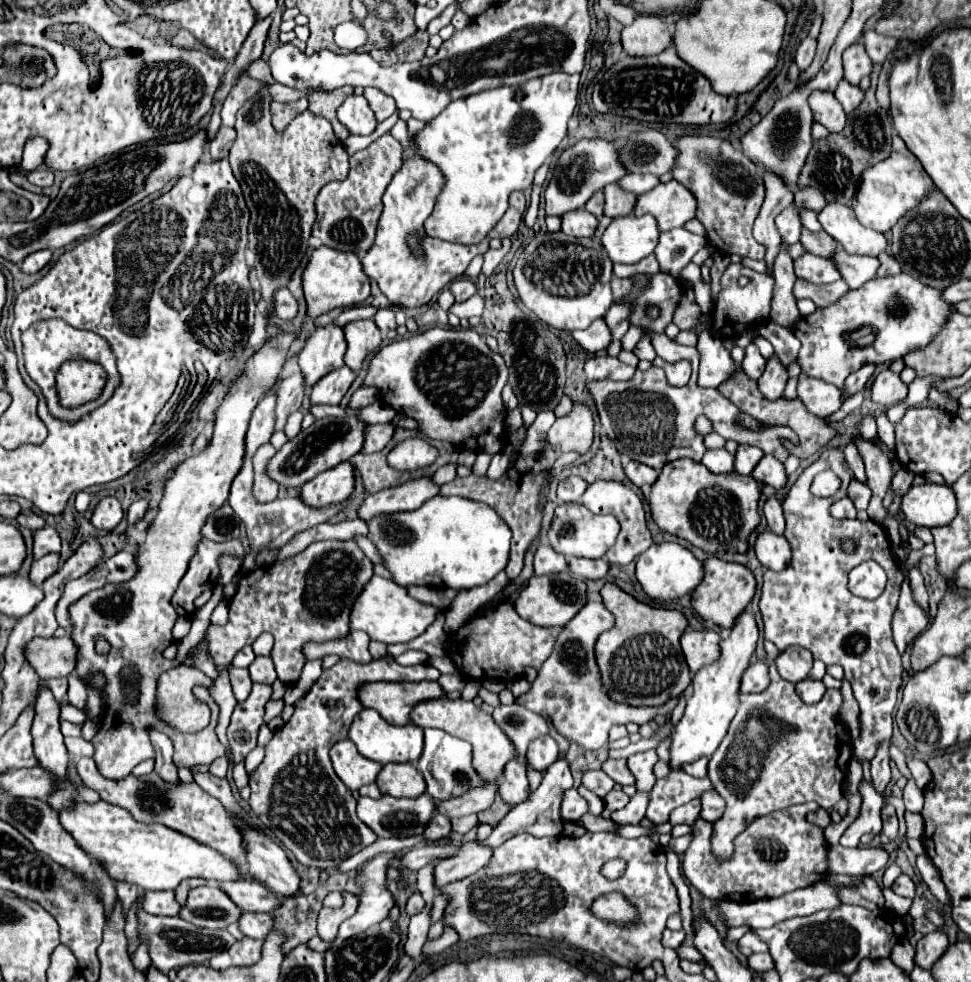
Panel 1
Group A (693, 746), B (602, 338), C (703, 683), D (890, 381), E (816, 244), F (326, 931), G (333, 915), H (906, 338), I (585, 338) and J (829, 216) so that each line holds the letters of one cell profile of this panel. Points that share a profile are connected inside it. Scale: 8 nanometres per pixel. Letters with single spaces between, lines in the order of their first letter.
A C
B I
D
E
F G
H
J

